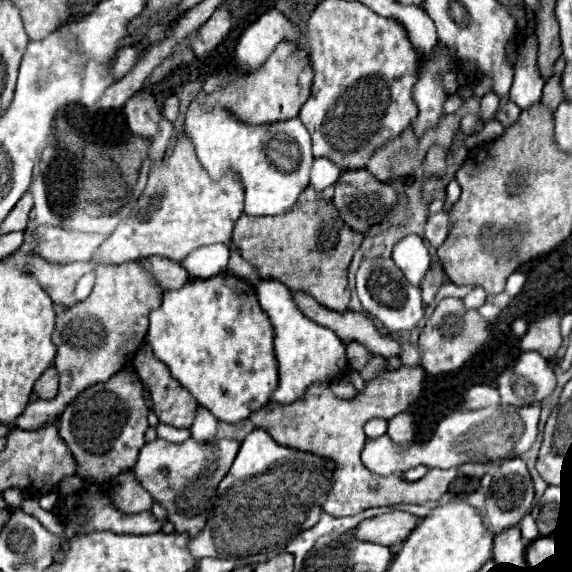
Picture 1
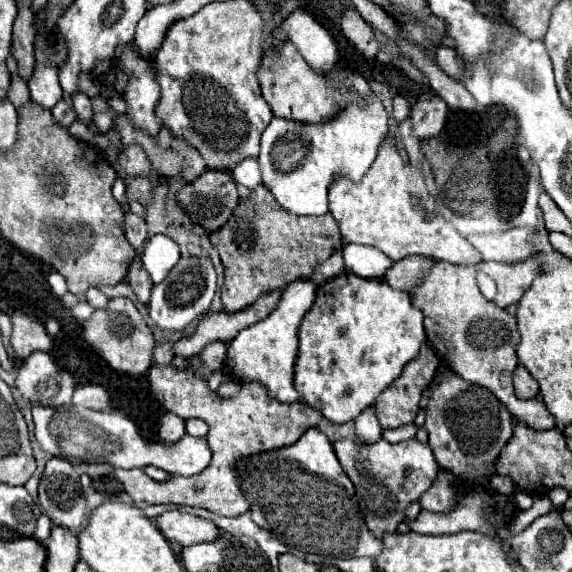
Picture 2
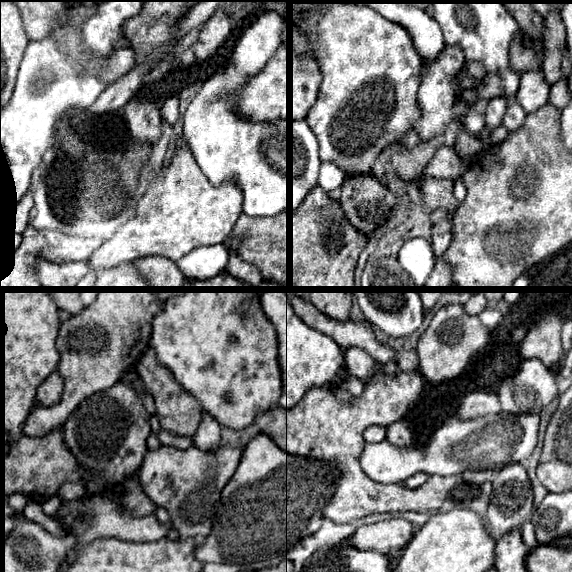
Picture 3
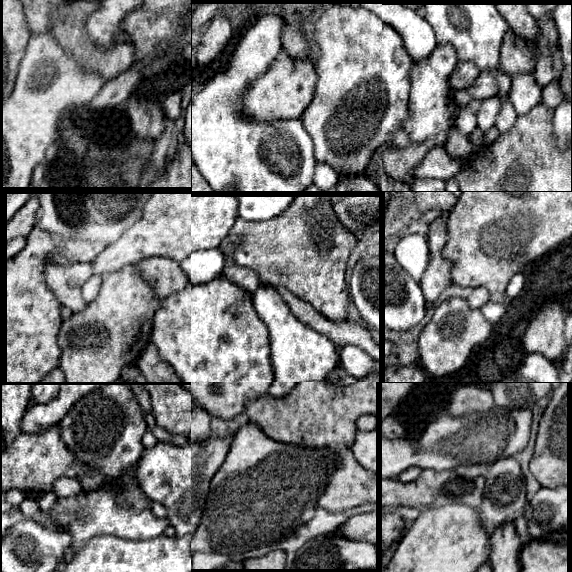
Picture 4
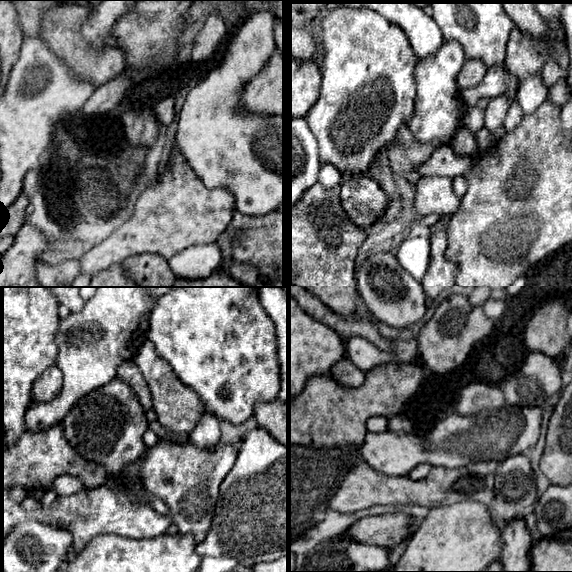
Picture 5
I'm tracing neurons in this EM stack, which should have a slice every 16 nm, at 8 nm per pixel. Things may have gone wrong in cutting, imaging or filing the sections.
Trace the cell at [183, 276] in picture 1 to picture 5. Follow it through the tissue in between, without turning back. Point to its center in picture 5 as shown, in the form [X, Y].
[154, 273]

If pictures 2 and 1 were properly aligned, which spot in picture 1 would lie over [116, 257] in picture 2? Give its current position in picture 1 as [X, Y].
[455, 257]

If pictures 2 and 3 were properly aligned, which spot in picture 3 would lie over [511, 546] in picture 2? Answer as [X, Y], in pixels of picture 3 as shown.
[64, 552]

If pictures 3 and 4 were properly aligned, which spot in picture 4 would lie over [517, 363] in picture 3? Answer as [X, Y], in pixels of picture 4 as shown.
[519, 357]

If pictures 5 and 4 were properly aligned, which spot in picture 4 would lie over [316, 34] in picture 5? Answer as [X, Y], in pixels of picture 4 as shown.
[311, 34]

